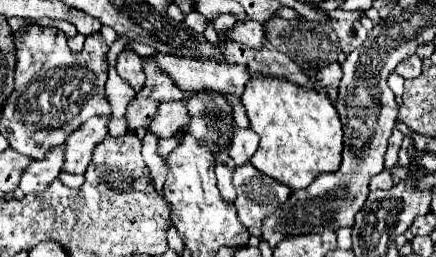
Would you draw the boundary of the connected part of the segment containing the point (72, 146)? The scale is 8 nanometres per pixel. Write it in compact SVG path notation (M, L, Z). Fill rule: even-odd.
M93 117L83 127L73 131L73 135L65 143L63 171L73 173L73 175L85 173L85 169L91 161L91 155L93 155L93 147L97 147L97 143L101 143L109 135L109 131L107 131L109 121L111 121L111 117L105 117L105 119Z

